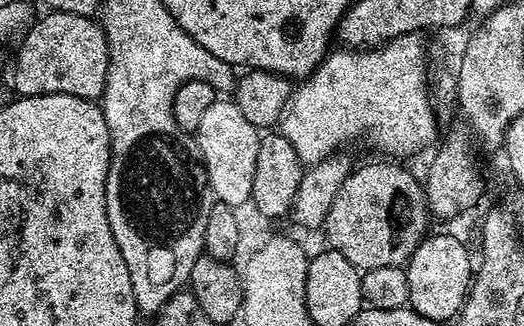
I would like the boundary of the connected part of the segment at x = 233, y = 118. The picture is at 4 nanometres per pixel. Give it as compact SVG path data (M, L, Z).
M216 101L201 116L197 132L199 151L207 167L207 180L211 182L212 196L220 203L239 209L250 200L253 193L253 169L257 169L257 145L260 128L249 125L241 109L233 101Z

